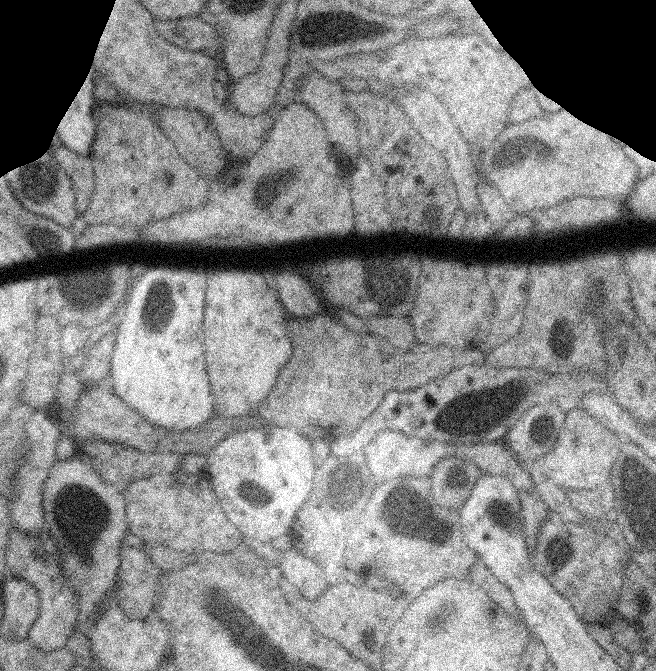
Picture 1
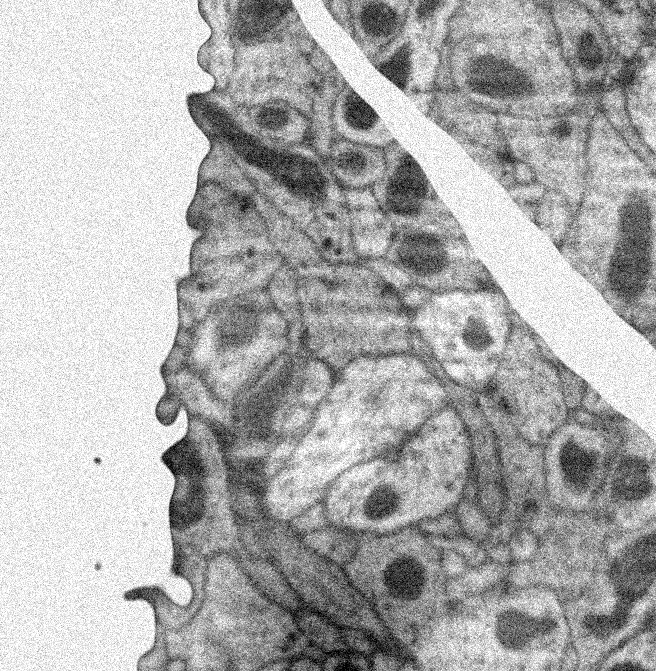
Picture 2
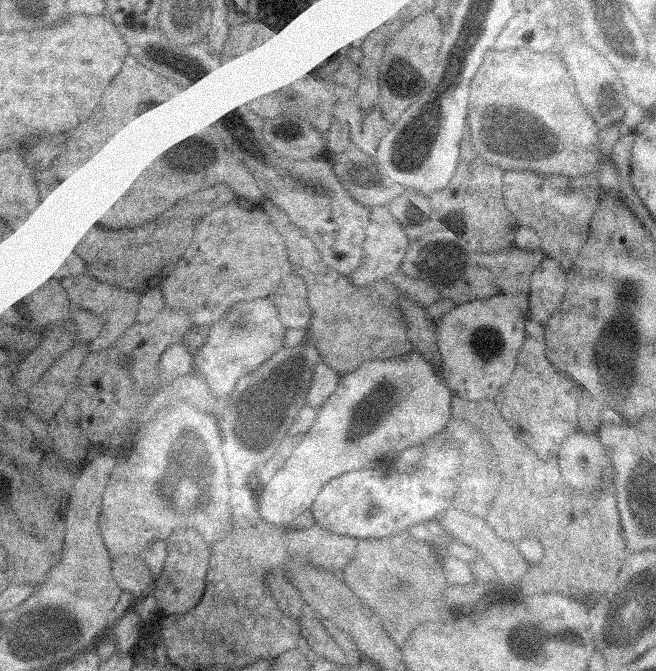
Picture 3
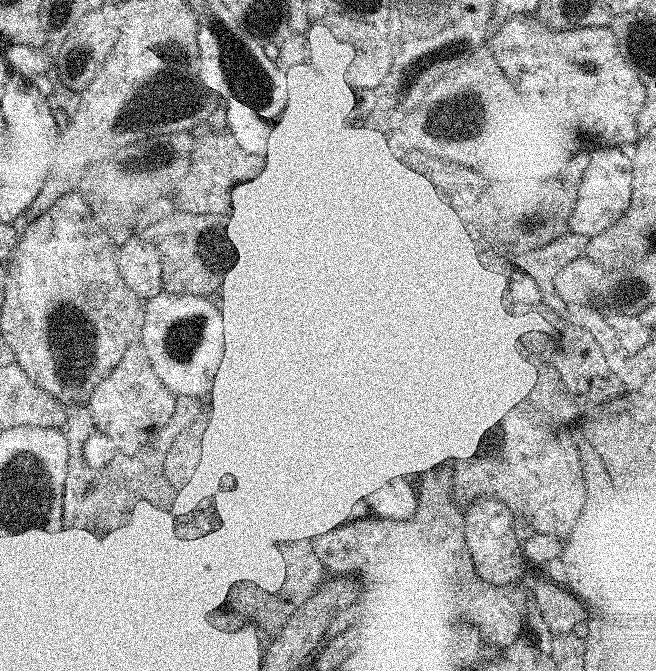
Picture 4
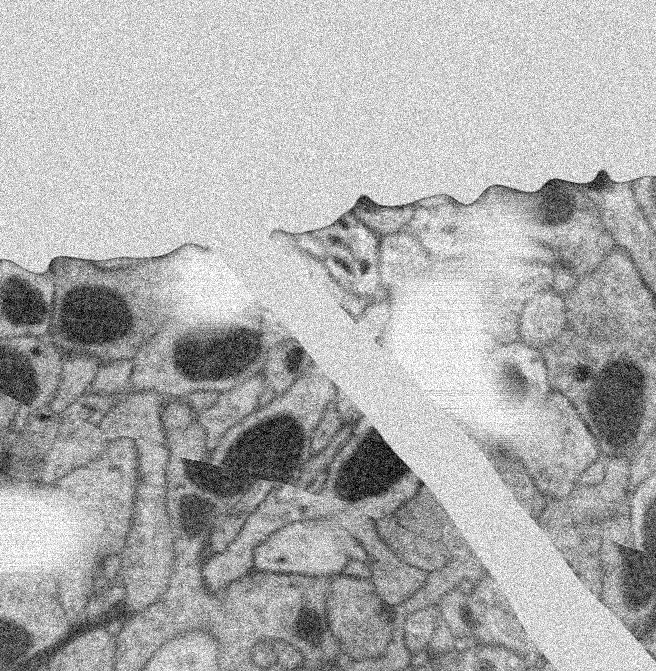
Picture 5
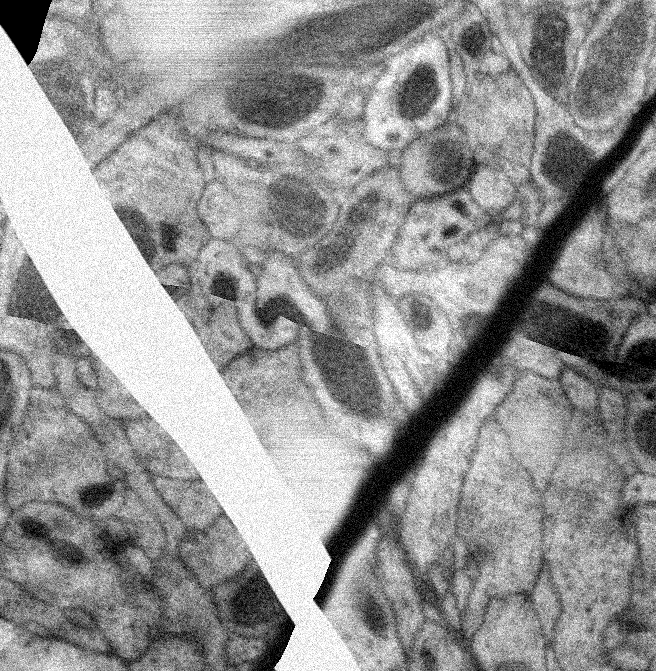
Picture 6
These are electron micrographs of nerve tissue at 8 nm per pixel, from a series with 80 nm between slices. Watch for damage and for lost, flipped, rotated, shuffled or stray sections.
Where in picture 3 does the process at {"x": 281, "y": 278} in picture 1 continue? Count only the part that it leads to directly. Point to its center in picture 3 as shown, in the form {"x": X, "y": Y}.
{"x": 323, "y": 381}

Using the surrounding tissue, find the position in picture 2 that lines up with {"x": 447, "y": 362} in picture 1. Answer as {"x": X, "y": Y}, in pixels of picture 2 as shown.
{"x": 278, "y": 226}

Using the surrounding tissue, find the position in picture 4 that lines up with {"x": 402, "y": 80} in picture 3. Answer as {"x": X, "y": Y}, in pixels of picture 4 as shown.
{"x": 264, "y": 19}

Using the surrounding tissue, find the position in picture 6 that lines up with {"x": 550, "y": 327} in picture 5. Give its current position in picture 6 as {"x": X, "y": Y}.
{"x": 210, "y": 210}

